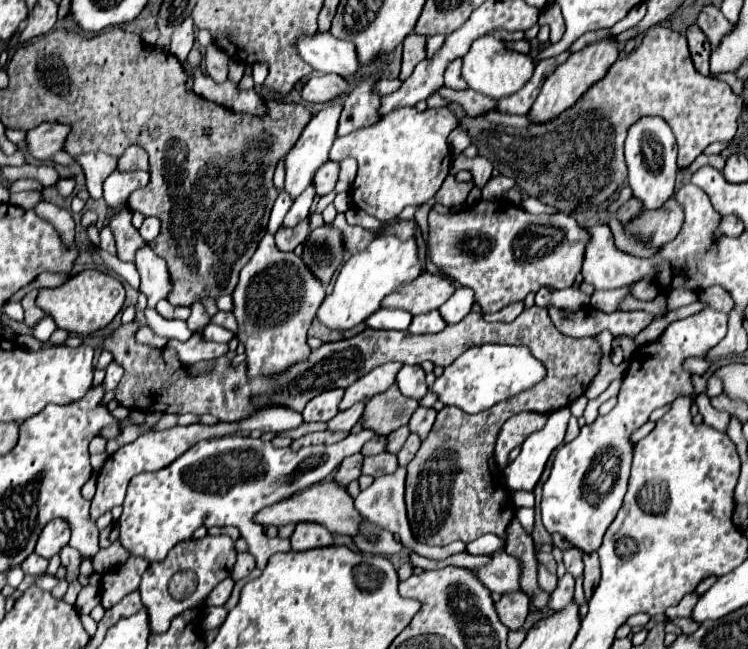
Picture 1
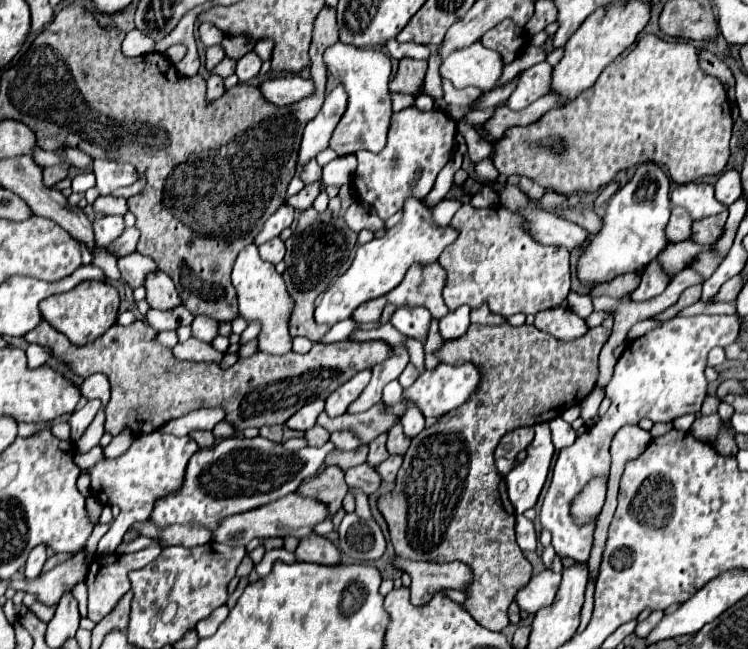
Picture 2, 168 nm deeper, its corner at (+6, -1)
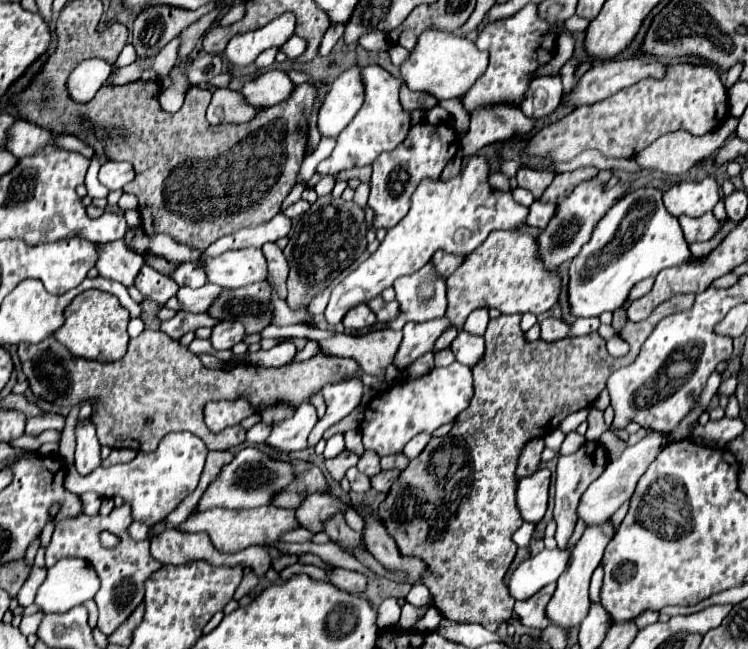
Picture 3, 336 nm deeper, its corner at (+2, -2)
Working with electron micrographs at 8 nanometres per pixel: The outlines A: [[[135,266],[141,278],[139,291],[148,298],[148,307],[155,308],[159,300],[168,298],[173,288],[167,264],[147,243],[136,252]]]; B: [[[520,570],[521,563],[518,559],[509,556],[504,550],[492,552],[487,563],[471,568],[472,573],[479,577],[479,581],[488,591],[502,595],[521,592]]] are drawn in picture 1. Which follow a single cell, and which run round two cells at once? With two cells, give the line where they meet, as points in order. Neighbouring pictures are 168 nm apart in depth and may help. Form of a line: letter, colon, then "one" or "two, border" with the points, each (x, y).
A: one
B: one

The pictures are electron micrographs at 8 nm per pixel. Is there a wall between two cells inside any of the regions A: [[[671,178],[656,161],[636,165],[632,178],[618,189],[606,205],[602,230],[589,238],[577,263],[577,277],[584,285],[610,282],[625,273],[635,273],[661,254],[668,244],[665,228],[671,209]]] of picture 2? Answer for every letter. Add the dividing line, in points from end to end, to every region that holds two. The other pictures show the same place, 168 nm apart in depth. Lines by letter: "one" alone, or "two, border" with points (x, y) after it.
A: one

